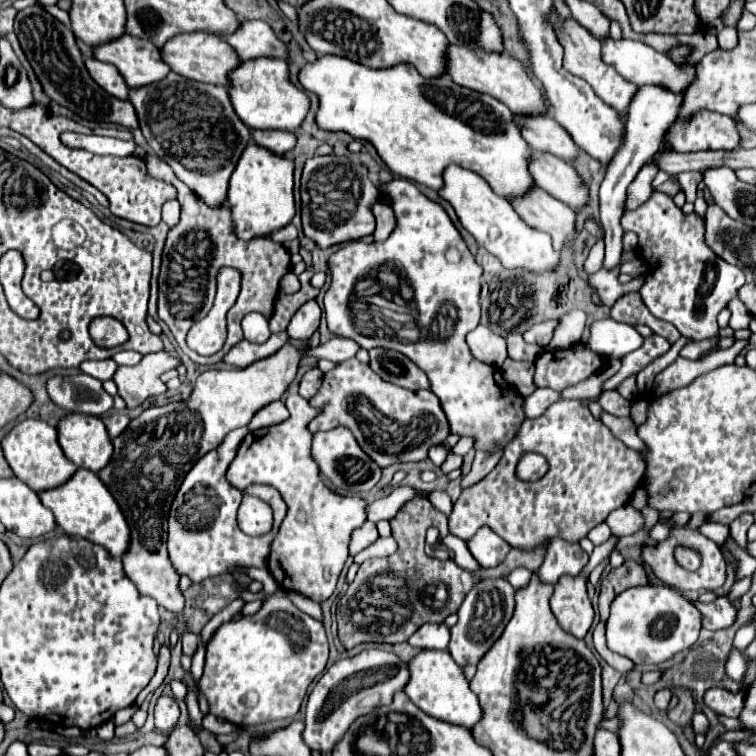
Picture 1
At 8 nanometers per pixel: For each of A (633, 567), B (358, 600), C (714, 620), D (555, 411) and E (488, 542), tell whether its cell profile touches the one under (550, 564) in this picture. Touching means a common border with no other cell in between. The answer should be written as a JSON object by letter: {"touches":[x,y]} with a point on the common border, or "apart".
{"A":"apart","B":{"touches":[544,556]},"C":"apart","D":{"touches":[564,539]},"E":"apart"}

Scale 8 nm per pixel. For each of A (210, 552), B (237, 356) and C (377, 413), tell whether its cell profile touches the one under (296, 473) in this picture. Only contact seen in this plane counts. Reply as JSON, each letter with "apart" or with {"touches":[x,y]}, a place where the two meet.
{"A":{"touches":[258,484]},"B":"apart","C":{"touches":[307,425]}}

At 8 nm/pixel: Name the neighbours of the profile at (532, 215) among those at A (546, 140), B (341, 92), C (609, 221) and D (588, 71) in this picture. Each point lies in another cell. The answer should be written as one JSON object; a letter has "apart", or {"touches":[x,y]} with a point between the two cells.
{"A":"apart","B":{"touches":[524,196]},"C":"apart","D":"apart"}

